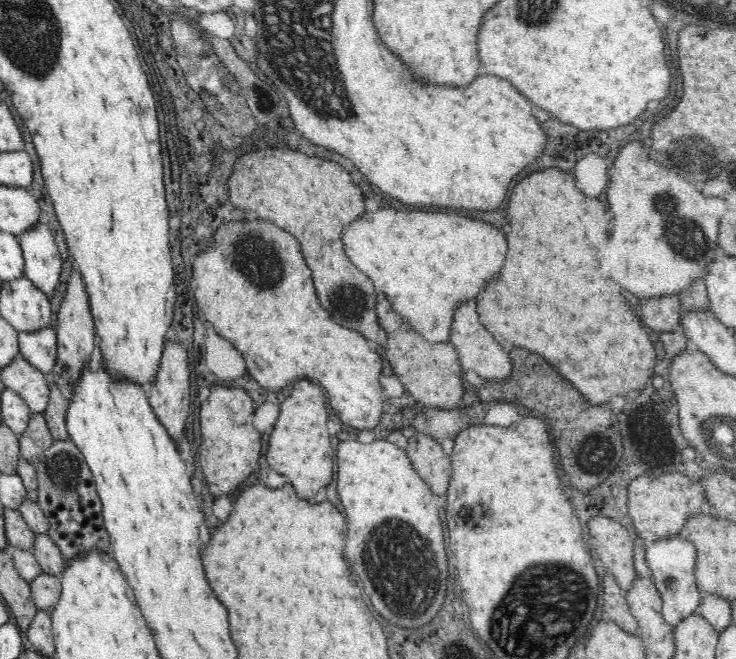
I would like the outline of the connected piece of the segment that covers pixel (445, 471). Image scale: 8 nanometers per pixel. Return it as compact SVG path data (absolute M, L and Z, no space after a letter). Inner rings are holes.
M416 431L405 448L416 472L433 494L444 495L451 476L451 460L432 437Z

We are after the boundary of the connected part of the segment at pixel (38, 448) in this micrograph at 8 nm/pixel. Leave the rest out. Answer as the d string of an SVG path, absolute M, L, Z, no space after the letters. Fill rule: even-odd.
M31 413L28 426L18 435L18 440L21 456L34 464L54 440L45 416L40 413Z

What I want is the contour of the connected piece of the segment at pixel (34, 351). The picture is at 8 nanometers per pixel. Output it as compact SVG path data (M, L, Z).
M44 327L34 332L17 331L20 355L34 368L47 375L56 365L57 334Z

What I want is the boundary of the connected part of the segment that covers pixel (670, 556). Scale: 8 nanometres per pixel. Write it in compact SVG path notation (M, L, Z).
M680 533L674 534L668 538L647 543L645 559L650 570L652 570L651 579L658 589L660 597L662 597L661 613L663 619L674 627L680 624L686 616L695 612L702 598L694 572L696 547L692 542L682 538Z

